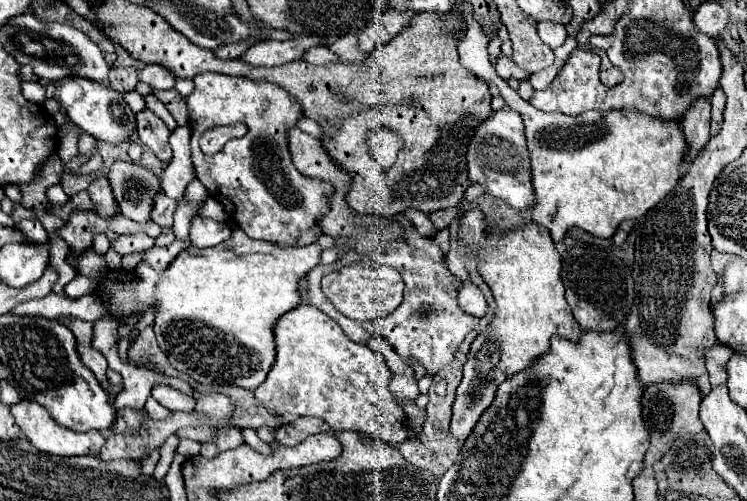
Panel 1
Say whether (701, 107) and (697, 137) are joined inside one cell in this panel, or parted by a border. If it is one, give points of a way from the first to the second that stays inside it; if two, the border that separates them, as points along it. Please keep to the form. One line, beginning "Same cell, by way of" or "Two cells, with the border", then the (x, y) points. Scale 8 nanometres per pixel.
Same cell, by way of (691, 124)

